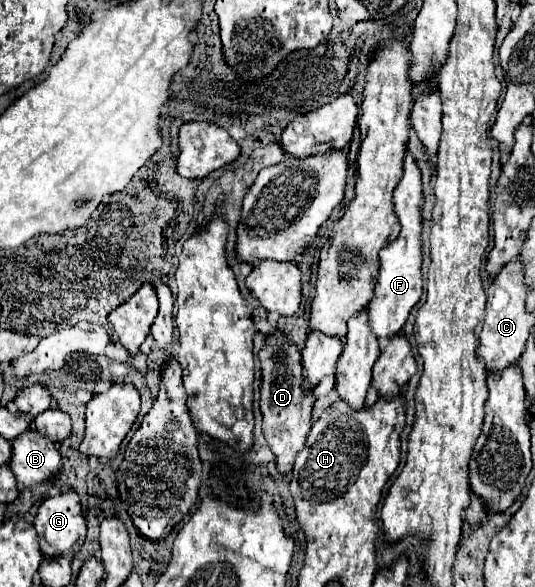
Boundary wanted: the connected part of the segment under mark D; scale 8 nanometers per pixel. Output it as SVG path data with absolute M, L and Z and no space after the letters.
M275 330L263 350L259 352L259 360L263 366L263 382L261 382L261 414L263 414L263 434L269 450L275 454L275 464L281 474L291 472L295 456L303 450L307 432L311 430L311 408L313 408L313 392L303 392L303 374L299 368L301 352L299 348L279 330Z

